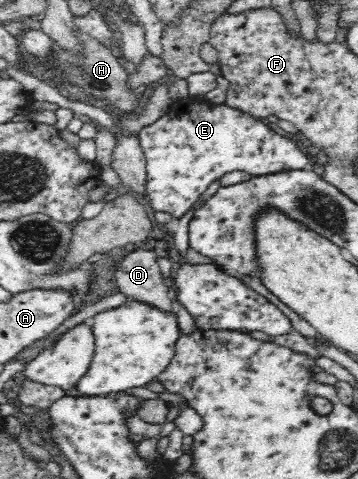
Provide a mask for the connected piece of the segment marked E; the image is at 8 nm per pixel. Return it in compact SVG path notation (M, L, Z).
M189 95L178 99L167 114L142 128L136 137L147 164L149 205L155 212L165 211L176 219L180 219L192 207L211 183L219 181L225 174L239 170L254 177L281 172L281 169L308 166L308 158L300 151L298 145L269 128L265 120L226 103L212 103L204 95Z

